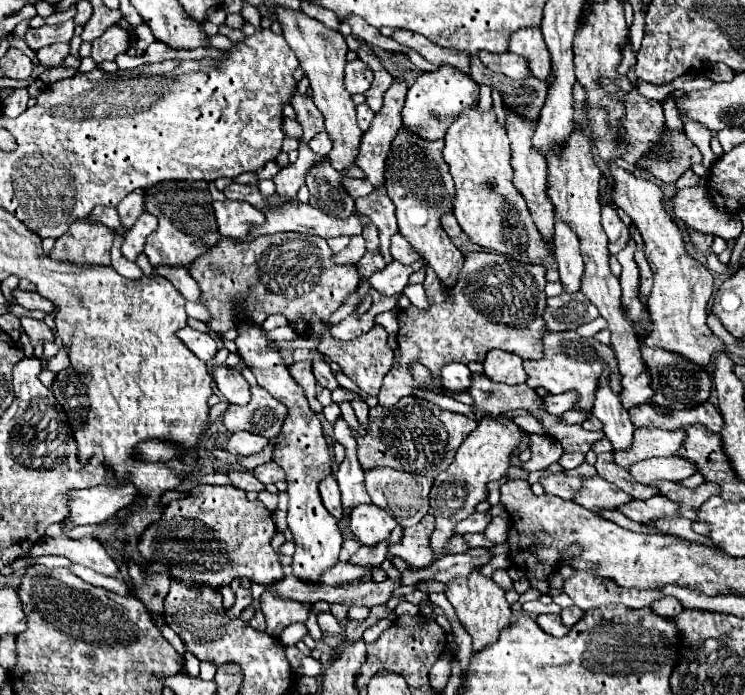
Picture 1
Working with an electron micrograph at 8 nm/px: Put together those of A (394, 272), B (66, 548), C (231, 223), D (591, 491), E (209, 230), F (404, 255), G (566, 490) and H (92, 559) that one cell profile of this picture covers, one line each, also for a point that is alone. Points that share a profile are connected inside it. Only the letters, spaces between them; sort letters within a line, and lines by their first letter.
A
B H
C
D
E
F
G

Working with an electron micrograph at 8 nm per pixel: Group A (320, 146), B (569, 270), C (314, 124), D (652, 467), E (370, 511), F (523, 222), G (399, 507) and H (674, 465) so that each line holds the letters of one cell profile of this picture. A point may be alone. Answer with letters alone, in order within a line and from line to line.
A
B
C
D H
E
F
G

